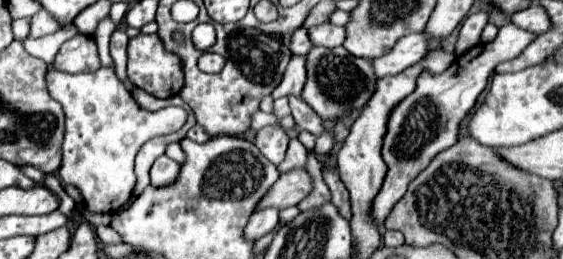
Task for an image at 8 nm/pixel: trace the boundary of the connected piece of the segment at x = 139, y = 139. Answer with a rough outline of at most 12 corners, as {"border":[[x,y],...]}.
{"border":[[114,65],[48,69],[64,107],[64,183],[114,213],[136,183],[134,157],[178,131],[186,111],[142,109]]}

